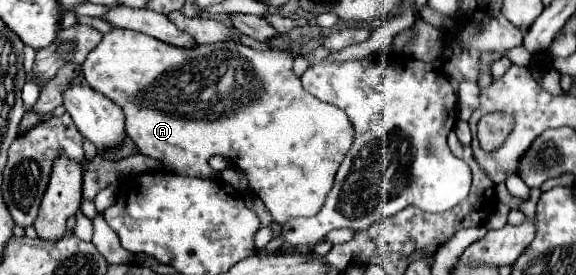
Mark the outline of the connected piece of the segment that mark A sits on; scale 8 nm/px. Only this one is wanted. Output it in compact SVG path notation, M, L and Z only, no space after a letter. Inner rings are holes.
M112 28L88 54L82 64L82 74L90 88L124 110L126 134L142 154L162 160L170 172L208 180L220 178L220 174L208 166L210 156L220 154L232 164L238 164L248 178L250 190L262 198L272 218L278 224L284 224L290 216L312 216L320 210L332 188L334 174L354 140L354 128L346 112L308 94L302 88L300 78L294 74L292 62L294 58L288 50L254 50L240 42L180 48L134 30ZM242 70L248 82L242 80ZM226 76L234 76L230 78L230 84L224 80Z

